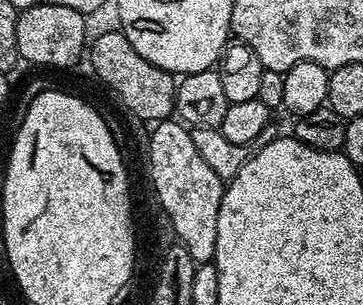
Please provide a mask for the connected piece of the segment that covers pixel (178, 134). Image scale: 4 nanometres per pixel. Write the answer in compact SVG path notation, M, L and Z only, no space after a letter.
M165 120L151 127L152 135L148 138L146 157L153 163L153 173L164 205L176 222L178 236L176 242L190 252L197 264L212 262L216 257L218 244L218 208L226 185L225 179L219 178L202 160L202 152L192 139L192 130L179 120Z

